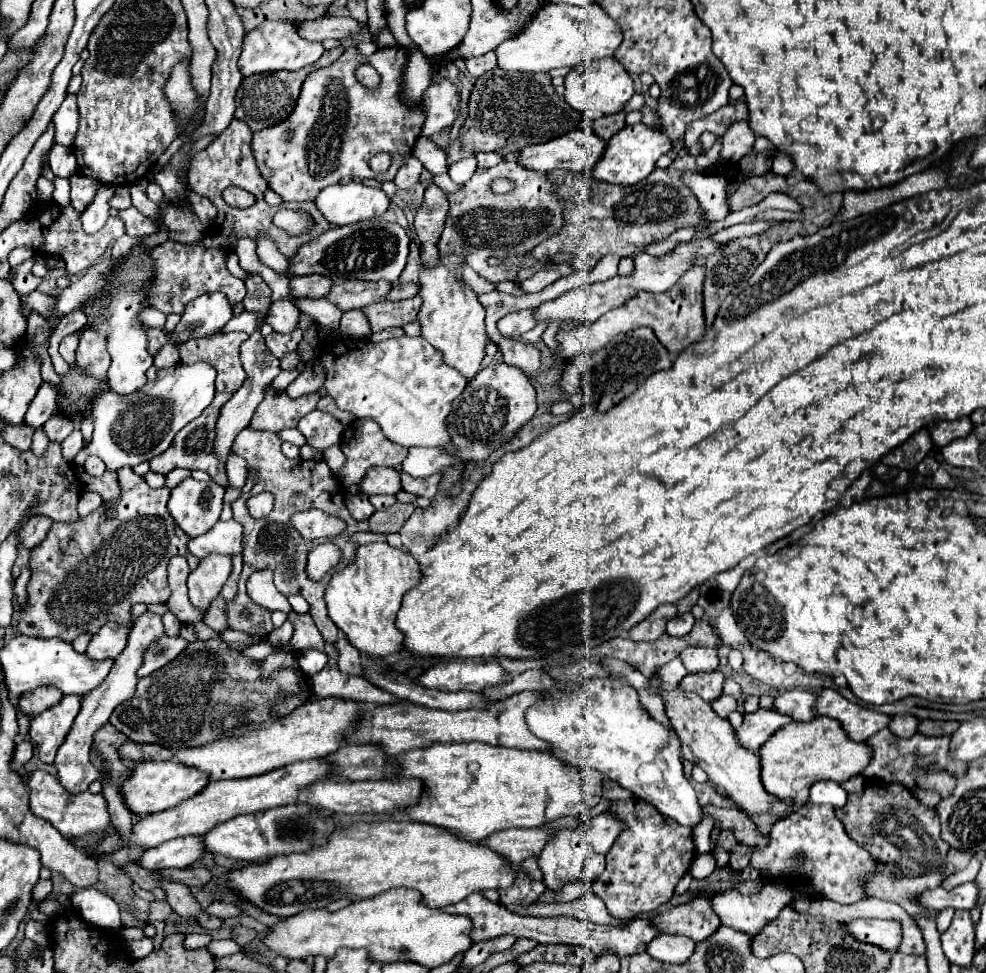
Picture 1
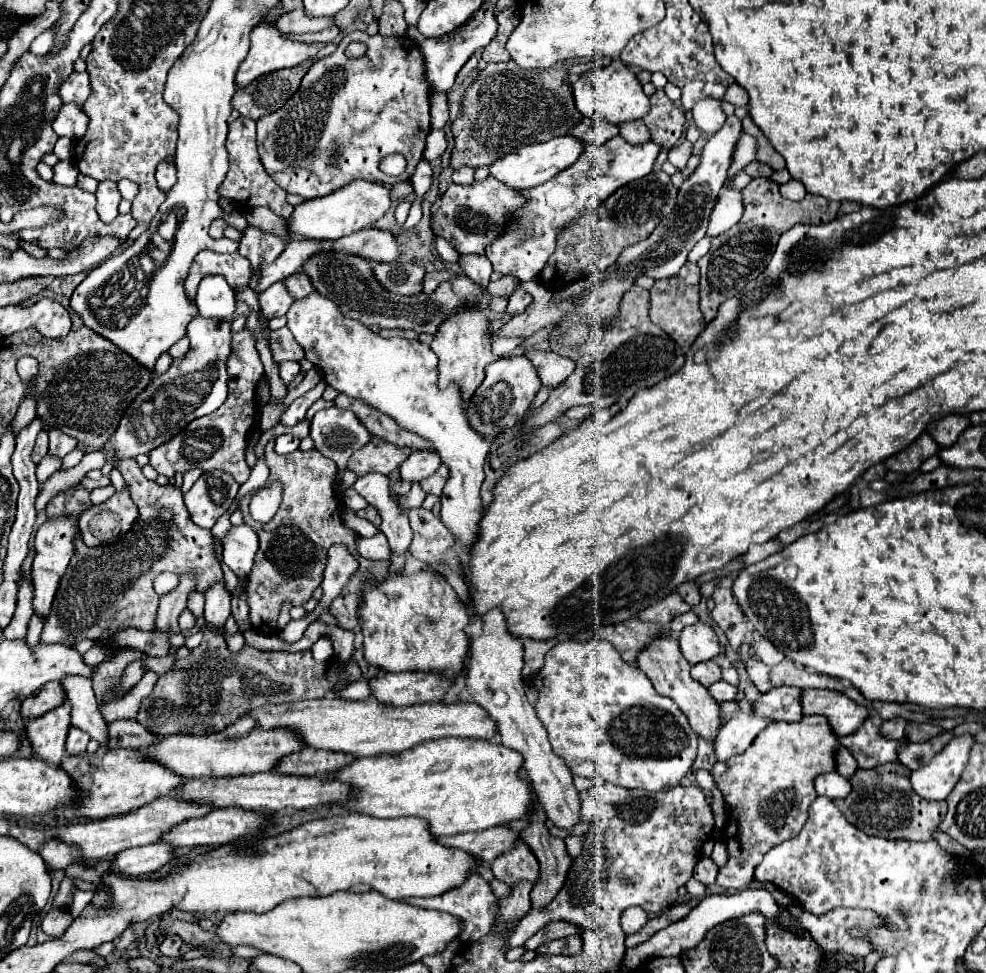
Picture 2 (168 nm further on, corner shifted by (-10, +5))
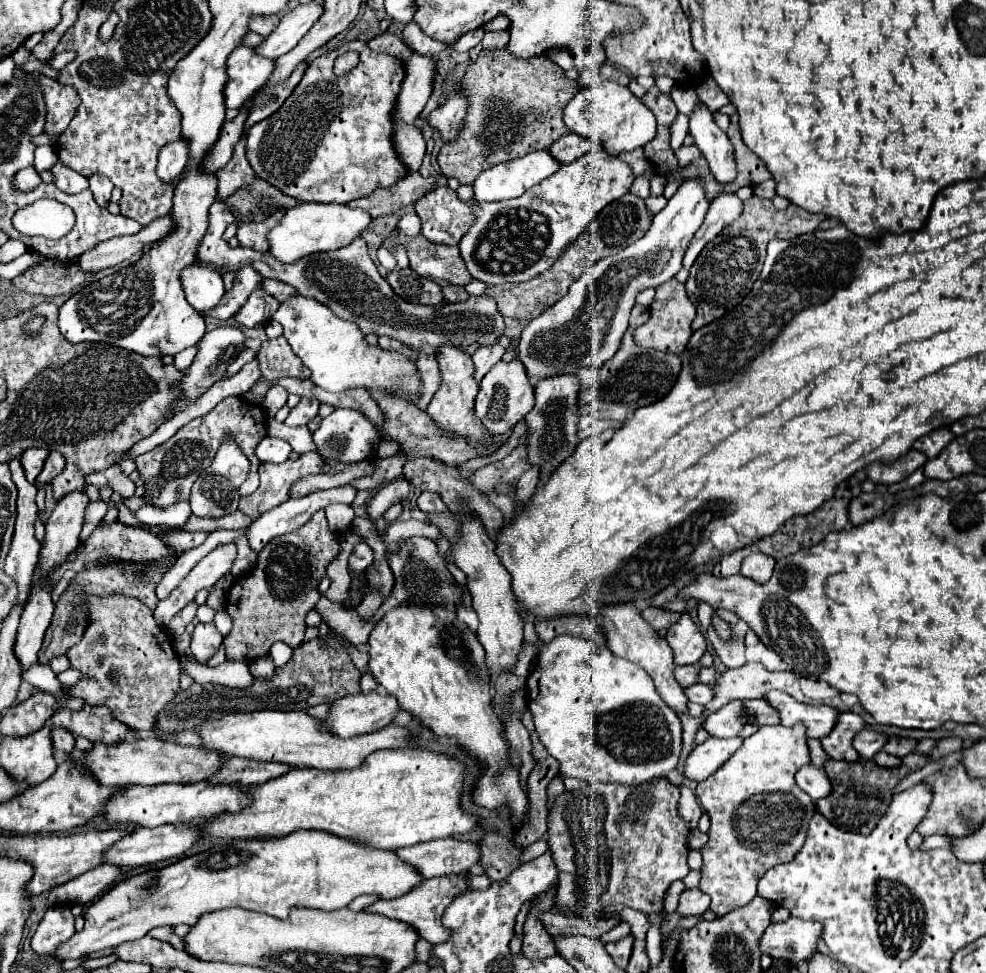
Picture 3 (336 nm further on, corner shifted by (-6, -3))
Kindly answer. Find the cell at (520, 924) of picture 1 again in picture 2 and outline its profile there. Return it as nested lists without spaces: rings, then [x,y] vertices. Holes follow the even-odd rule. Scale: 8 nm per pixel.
[[[472,872],[464,880],[464,884],[460,884],[458,888],[452,888],[450,892],[444,892],[444,894],[438,894],[438,896],[430,896],[430,898],[424,898],[424,900],[422,898],[406,898],[402,902],[418,906],[418,908],[448,912],[448,914],[456,916],[462,922],[462,930],[460,930],[458,940],[462,940],[464,944],[470,944],[470,942],[480,940],[482,936],[486,936],[486,932],[490,930],[490,924],[494,922],[494,912],[496,912],[496,896],[492,894],[488,882],[476,872]]]

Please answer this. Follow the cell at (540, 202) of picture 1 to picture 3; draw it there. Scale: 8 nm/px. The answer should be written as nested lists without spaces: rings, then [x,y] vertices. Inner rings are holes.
[[[448,186],[434,188],[416,202],[416,214],[422,218],[422,236],[434,244],[458,246],[470,224],[474,224],[474,206],[478,206],[478,200],[462,202]]]

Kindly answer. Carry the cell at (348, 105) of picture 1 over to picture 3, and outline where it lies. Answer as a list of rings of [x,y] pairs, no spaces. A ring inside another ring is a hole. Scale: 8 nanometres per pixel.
[[[362,40],[312,60],[286,104],[246,132],[246,156],[256,176],[298,202],[324,204],[348,204],[376,188],[394,186],[408,174],[392,142],[392,118],[404,76],[400,58],[372,52]],[[348,50],[360,52],[360,64],[346,76],[336,76],[334,60]]]

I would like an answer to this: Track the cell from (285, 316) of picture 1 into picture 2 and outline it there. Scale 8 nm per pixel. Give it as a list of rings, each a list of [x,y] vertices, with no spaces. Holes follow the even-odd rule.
[[[282,282],[272,284],[266,292],[262,292],[258,296],[258,304],[260,304],[260,314],[266,318],[274,318],[274,316],[284,316],[286,308],[290,308],[292,304],[292,296],[286,292],[286,286]]]

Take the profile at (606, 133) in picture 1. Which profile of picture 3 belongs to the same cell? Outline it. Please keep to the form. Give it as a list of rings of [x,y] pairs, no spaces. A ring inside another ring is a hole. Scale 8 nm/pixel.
[[[574,132],[560,136],[552,146],[550,146],[550,154],[554,158],[558,158],[562,164],[566,162],[574,162],[576,158],[584,156],[586,152],[592,150],[590,140],[586,140],[584,136],[576,136]]]

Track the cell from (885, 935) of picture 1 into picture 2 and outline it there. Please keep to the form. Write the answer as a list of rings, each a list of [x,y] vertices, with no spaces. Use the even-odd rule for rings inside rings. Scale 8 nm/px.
[[[834,908],[822,916],[802,912],[796,918],[796,926],[808,932],[812,940],[830,954],[870,954],[866,944],[858,944],[858,940],[846,936],[846,928],[870,928],[870,924],[874,924],[874,912],[850,908]]]

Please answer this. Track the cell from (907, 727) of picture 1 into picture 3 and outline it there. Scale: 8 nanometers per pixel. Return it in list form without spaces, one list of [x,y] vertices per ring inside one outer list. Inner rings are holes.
[[[864,728],[854,738],[854,748],[860,752],[860,756],[874,758],[874,754],[886,746],[886,740],[888,738],[884,734],[876,734],[876,730],[872,730],[872,728]]]

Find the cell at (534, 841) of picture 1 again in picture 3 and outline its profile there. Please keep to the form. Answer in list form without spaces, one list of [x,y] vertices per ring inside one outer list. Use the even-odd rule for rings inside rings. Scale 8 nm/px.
[[[456,838],[430,840],[406,848],[398,848],[396,854],[412,864],[422,876],[466,874],[480,862],[480,848],[474,842],[462,842]]]

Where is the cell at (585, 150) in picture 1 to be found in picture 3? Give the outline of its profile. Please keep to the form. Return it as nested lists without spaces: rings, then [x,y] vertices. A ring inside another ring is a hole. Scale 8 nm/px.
[[[548,150],[542,152],[530,152],[518,160],[510,160],[504,164],[498,164],[494,168],[484,170],[476,180],[474,180],[474,198],[480,202],[492,202],[492,200],[506,200],[506,198],[516,198],[522,196],[528,188],[540,184],[544,178],[552,176],[554,172],[558,172],[562,164],[550,156]]]

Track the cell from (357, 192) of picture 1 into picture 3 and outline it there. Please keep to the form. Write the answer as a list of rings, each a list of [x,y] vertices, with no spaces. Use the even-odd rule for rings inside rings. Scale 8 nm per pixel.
[[[298,204],[286,210],[282,222],[272,228],[268,236],[270,254],[280,262],[296,262],[314,252],[326,252],[352,244],[370,226],[372,216],[364,208],[350,208],[346,204]]]

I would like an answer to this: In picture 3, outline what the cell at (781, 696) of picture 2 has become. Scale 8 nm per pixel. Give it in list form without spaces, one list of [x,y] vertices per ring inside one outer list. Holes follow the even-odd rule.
[[[734,700],[710,714],[704,722],[704,728],[718,738],[752,736],[764,724],[778,724],[778,712],[770,708],[768,700]]]

